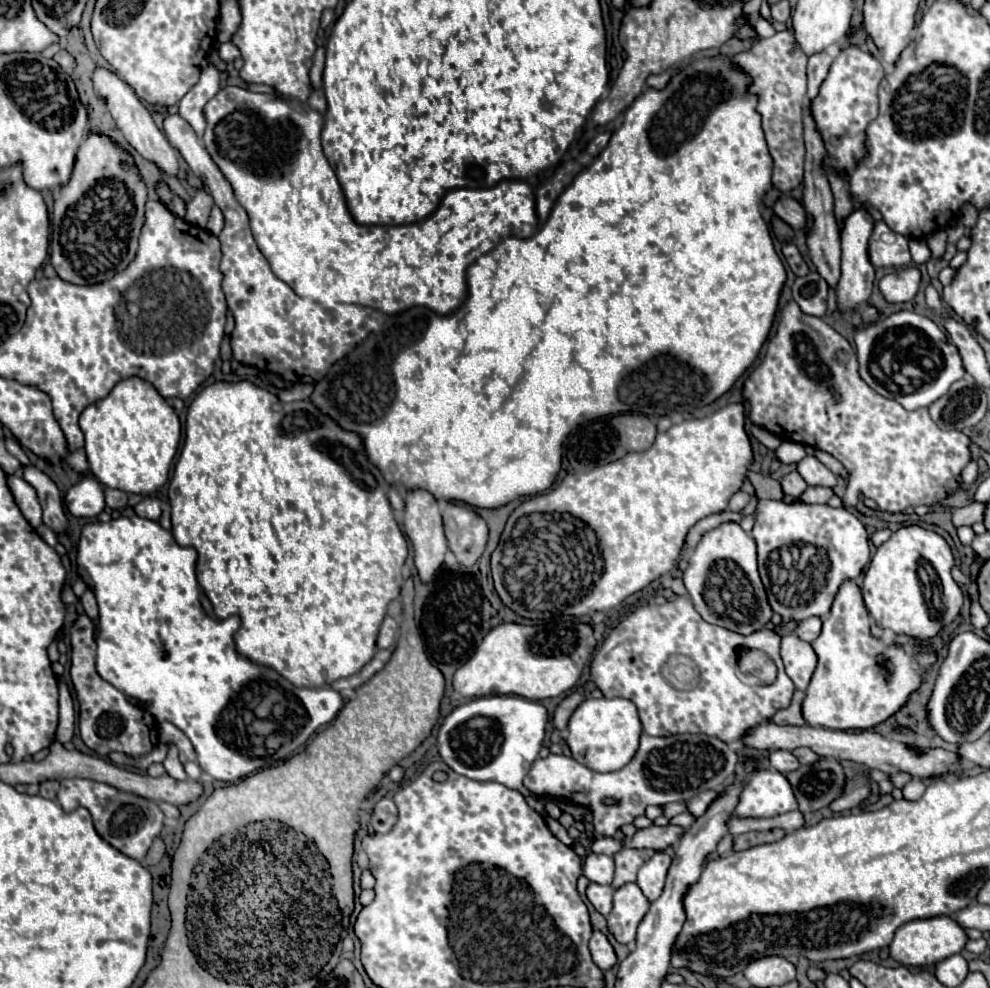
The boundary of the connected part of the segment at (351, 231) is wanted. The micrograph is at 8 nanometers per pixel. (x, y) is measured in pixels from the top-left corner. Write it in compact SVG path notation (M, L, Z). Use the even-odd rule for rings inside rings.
M224 87L216 93L216 97L212 97L204 105L204 117L206 117L204 147L210 153L212 161L220 167L220 171L224 173L228 183L232 185L238 203L246 209L254 239L256 239L260 251L264 253L264 257L268 259L274 275L280 277L284 283L288 283L300 297L312 299L324 307L334 307L338 303L356 303L356 305L366 305L366 307L378 309L386 315L394 315L394 313L402 313L410 307L420 305L420 307L428 307L430 311L442 313L442 315L454 313L454 309L458 309L458 305L462 305L462 301L466 299L466 269L480 255L494 249L494 245L498 245L498 241L502 241L504 237L532 237L538 231L538 219L536 219L536 209L534 209L534 189L526 181L502 181L492 189L454 189L442 199L440 207L430 217L426 217L424 221L412 223L412 225L392 225L392 227L360 225L350 215L342 187L336 179L336 173L322 153L320 133L322 133L324 117L318 111L310 109L306 103L294 103L294 99L268 95L268 93L254 93L254 91L248 91L246 87Z

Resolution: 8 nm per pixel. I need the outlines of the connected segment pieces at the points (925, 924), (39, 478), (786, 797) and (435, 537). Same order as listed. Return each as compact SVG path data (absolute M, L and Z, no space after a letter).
M952 917L918 919L896 929L894 941L890 943L890 957L906 967L928 967L928 965L936 965L938 961L950 955L960 953L966 941L968 941L966 931Z
M34 465L22 467L24 469L24 479L34 487L40 507L42 507L42 519L44 525L48 525L50 529L54 529L56 533L66 533L68 529L68 519L62 511L62 499L60 499L60 491L54 485L54 481L42 473L40 469L36 469Z
M760 769L746 777L746 787L736 807L736 817L768 819L788 811L796 811L798 803L790 789L788 779L770 769Z
M414 489L414 491L406 491L404 493L404 531L414 547L414 563L418 569L418 575L422 581L432 581L436 571L440 569L440 565L444 563L444 553L446 553L446 537L444 537L444 529L442 529L442 517L440 517L440 509L438 509L438 501L436 497L426 491L426 489Z

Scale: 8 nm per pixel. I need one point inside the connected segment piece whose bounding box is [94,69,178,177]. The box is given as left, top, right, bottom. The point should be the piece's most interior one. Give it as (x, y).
(133, 119)

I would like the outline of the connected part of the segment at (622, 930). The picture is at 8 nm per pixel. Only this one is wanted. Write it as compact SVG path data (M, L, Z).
M626 883L614 891L614 909L608 915L608 931L618 943L632 945L636 939L636 929L646 915L650 901L636 883Z

